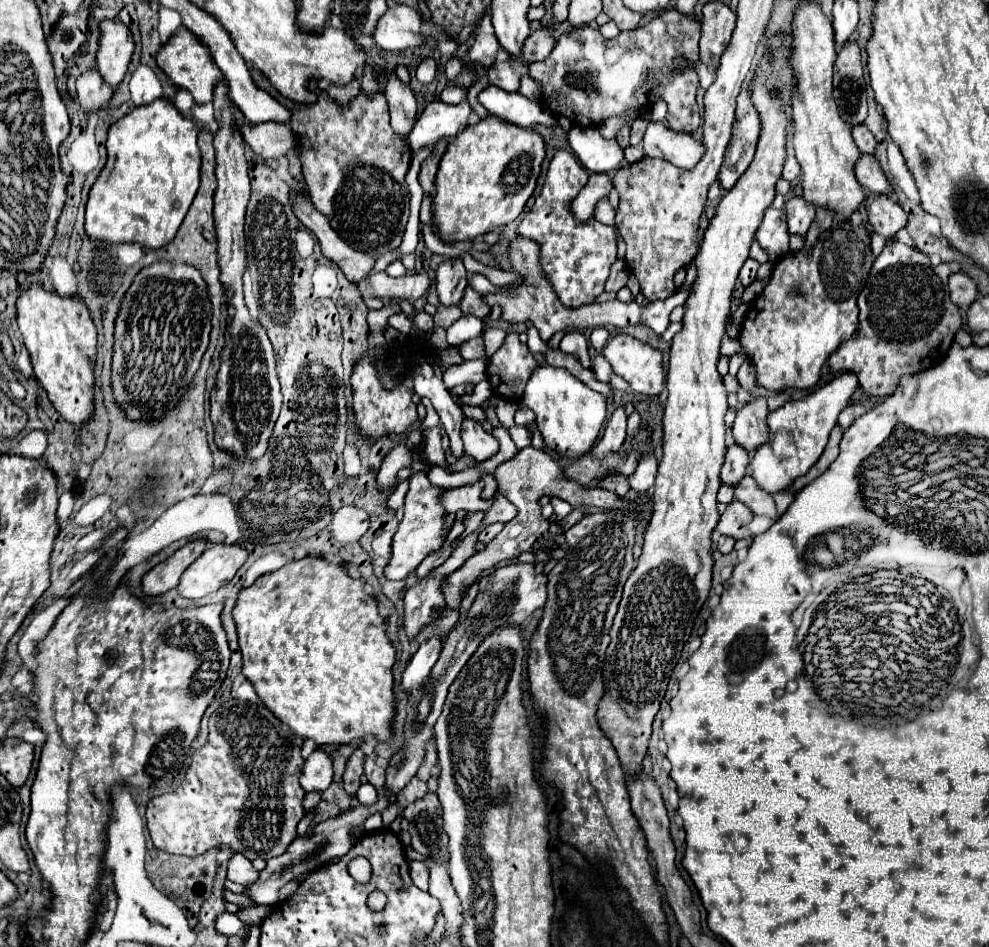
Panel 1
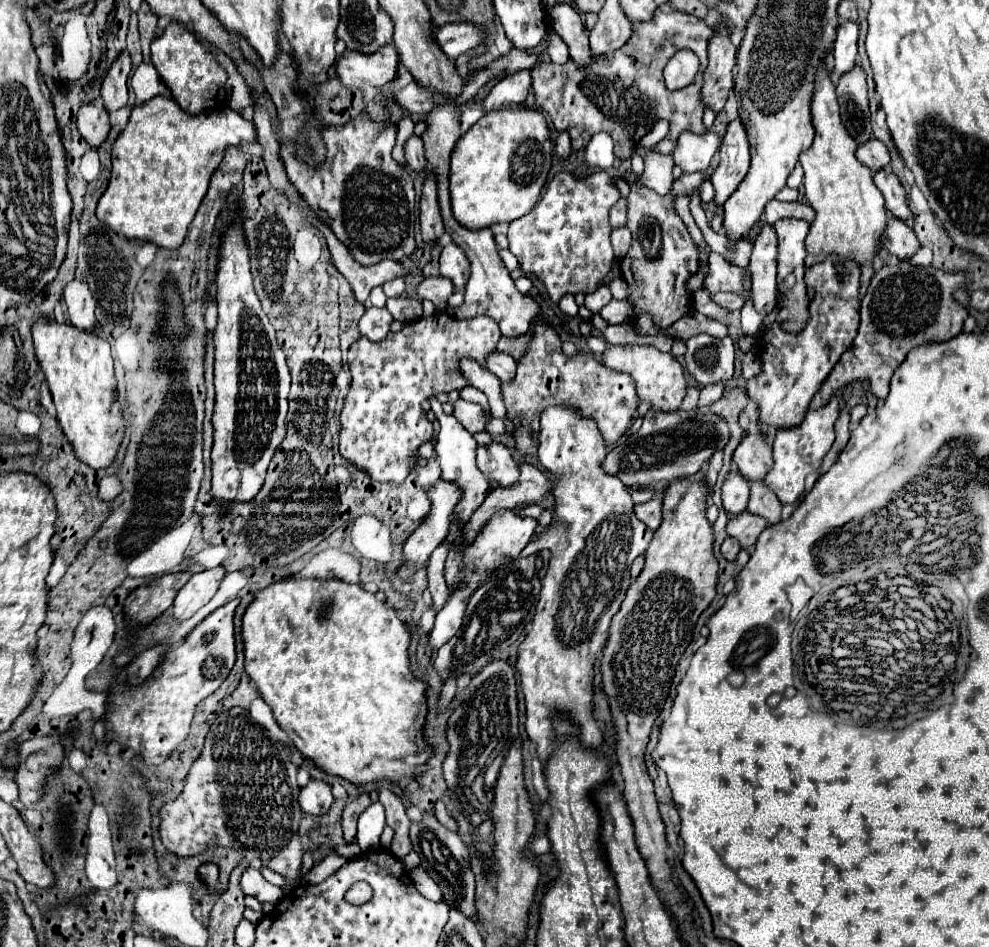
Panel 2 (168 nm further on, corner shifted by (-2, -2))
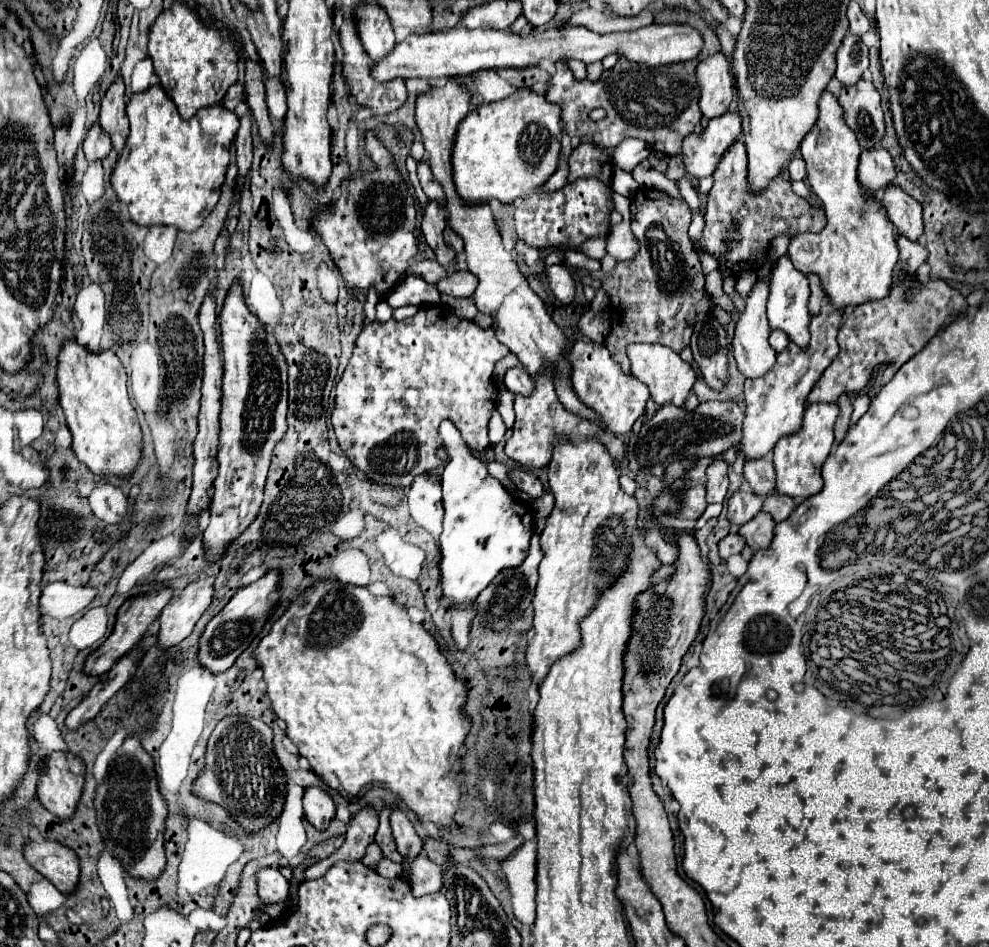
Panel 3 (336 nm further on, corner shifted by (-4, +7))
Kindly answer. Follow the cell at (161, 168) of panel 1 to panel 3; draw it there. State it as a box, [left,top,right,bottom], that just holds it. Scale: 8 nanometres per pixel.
[112,86,238,232]

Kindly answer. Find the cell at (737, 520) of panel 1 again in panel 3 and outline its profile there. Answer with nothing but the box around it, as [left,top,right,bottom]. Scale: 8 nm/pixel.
[738,512,776,552]

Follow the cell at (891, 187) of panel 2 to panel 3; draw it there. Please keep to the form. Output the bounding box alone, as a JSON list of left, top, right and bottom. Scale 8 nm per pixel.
[882,186,922,242]

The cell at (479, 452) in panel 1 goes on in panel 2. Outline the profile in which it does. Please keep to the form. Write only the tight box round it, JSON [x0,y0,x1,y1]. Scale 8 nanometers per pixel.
[476,441,518,487]

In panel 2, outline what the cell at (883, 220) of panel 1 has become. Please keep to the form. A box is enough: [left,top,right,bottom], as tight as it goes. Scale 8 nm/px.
[882,217,920,259]

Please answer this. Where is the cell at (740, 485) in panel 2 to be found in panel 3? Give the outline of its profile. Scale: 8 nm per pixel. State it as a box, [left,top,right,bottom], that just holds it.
[728,490,762,526]

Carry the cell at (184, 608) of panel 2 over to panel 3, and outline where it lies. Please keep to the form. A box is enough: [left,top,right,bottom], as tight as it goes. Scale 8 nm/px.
[156,576,214,650]

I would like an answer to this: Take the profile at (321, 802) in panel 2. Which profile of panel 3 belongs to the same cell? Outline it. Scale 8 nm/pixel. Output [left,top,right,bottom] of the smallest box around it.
[304,788,336,830]

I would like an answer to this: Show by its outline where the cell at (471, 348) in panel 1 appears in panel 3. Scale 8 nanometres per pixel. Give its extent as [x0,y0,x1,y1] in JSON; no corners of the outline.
[504,368,534,396]

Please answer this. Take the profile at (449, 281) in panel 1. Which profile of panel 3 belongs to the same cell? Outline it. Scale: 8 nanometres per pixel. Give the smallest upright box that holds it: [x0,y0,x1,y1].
[444,226,464,254]

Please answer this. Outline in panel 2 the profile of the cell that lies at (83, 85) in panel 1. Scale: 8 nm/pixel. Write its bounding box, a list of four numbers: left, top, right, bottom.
[78,99,110,147]

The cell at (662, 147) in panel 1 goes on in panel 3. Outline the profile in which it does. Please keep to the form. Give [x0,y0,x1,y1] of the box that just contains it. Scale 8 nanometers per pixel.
[676,112,742,206]

